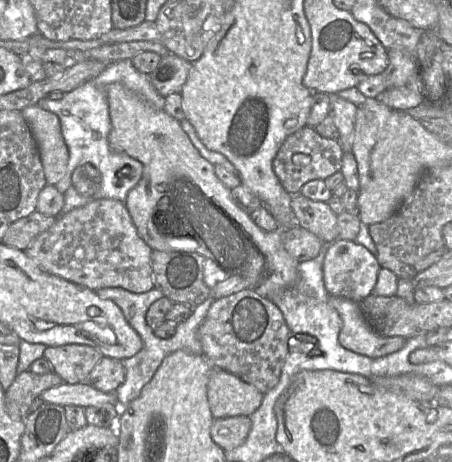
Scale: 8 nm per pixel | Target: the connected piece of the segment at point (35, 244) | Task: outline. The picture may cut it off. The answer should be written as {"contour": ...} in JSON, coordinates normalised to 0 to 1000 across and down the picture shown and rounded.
{"contour":[[[226,429],[131,465],[122,481],[84,506],[53,541],[95,587],[124,595],[201,628],[265,621],[294,634],[341,623],[332,569],[336,539],[305,506],[277,442],[263,433]]]}

